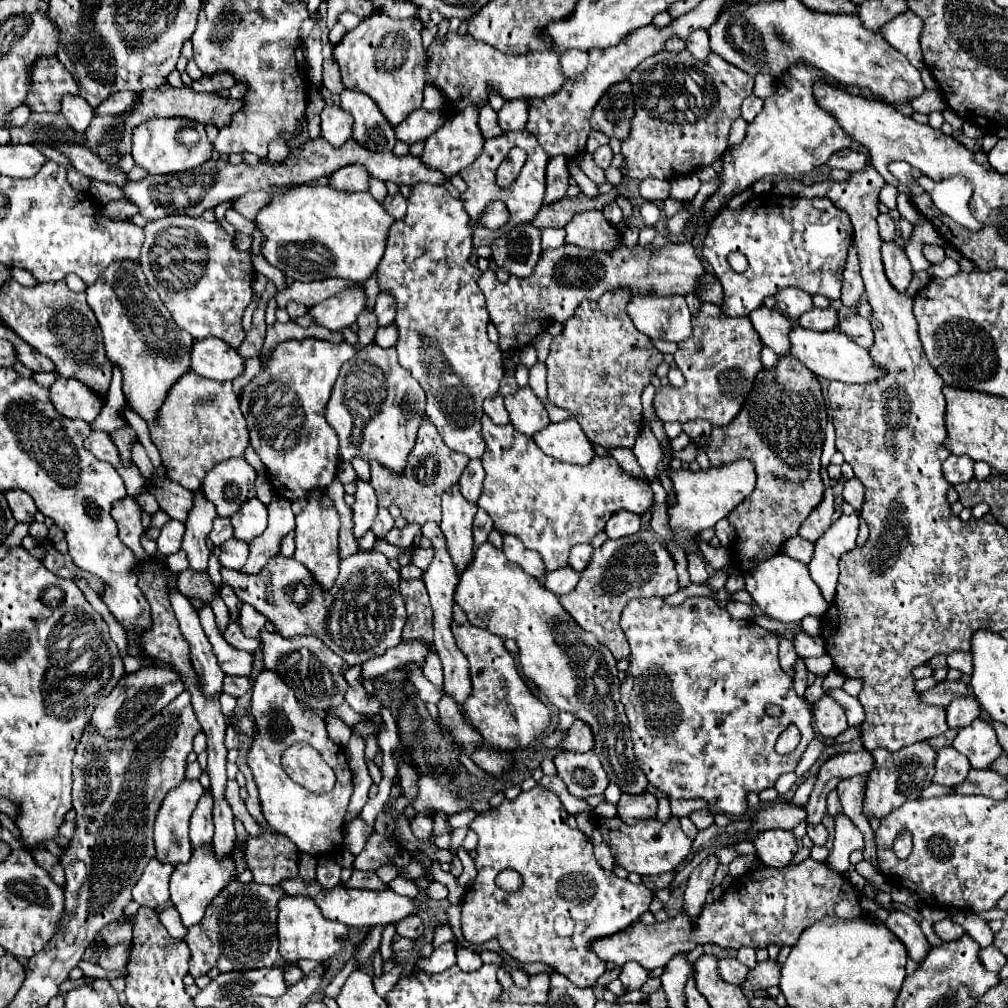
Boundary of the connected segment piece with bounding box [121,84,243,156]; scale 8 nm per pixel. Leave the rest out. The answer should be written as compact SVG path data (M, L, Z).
M163 84L159 88L153 90L143 90L139 96L137 106L133 106L129 110L129 118L125 120L125 130L121 130L121 156L125 156L129 152L131 146L131 138L133 138L133 130L141 124L147 122L149 118L187 118L187 120L195 120L199 124L215 124L217 128L225 128L229 126L233 114L243 110L243 100L233 100L233 98L223 98L219 94L201 94L195 92L193 88L173 88L169 84Z

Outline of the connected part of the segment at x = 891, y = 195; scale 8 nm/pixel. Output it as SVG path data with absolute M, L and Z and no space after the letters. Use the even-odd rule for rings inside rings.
M885 184L883 190L881 190L881 194L879 194L879 200L881 200L887 208L891 208L891 210L897 208L897 188Z

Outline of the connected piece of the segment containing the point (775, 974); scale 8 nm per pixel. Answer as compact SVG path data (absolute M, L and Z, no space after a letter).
M765 960L759 962L747 976L743 986L751 986L751 990L759 990L759 988L769 988L769 986L777 986L779 984L779 962L777 960Z

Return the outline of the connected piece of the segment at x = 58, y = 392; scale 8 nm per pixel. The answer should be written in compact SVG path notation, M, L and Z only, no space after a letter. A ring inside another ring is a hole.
M59 376L51 386L51 402L55 404L59 414L67 418L81 418L91 424L99 416L107 400L91 386L85 386L81 380Z

